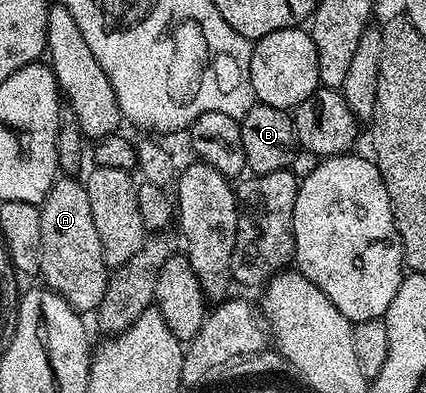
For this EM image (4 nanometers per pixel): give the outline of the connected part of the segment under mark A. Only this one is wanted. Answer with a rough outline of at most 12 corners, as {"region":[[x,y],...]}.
{"region":[[77,178],[39,205],[44,287],[96,313],[111,275]]}

